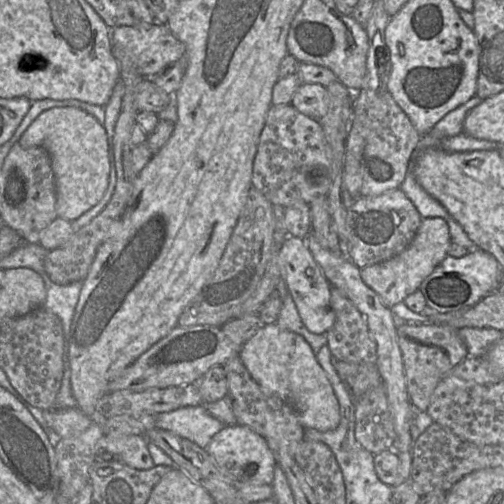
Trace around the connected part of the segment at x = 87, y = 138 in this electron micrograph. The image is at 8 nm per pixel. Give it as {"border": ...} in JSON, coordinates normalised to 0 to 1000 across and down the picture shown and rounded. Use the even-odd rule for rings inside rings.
{"border":[[[151,212],[101,214],[77,226],[34,282],[46,294],[85,292],[93,300],[109,357],[115,433],[147,438],[204,391],[216,363],[218,288],[206,250],[181,226]]]}

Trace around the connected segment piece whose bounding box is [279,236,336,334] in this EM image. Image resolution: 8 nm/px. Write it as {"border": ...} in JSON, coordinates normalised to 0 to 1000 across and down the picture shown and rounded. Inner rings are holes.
{"border":[[[571,468],[554,496],[554,530],[565,554],[571,581],[581,591],[605,649],[623,663],[645,663],[665,639],[657,609],[657,565],[623,516],[601,472]]]}

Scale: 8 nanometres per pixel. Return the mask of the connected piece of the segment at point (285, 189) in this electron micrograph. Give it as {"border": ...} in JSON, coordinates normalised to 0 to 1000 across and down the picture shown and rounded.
{"border":[[[540,208],[530,224],[502,321],[500,371],[516,379],[544,409],[569,413],[597,399],[615,405],[625,393],[651,387],[657,367],[657,292],[637,244],[595,224],[579,208]]]}

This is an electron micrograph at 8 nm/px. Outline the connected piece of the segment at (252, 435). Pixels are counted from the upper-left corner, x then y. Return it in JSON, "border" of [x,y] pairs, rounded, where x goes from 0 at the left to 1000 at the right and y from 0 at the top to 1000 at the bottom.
{"border":[[[450,843],[427,861],[409,889],[433,929],[456,946],[502,962],[538,962],[548,915],[528,873],[484,843]]]}

